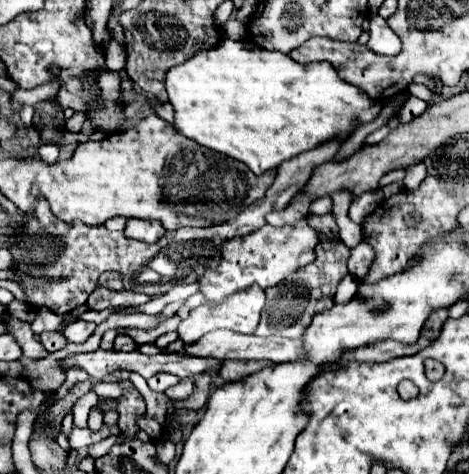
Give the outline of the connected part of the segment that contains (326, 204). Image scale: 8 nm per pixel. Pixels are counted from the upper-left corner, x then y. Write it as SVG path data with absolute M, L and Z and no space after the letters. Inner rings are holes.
M329 196L314 199L310 205L310 213L314 215L326 215L330 211L332 211L332 201Z

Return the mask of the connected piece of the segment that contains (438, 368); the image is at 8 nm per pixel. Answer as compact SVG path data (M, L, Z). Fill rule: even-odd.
M428 359L426 361L426 377L430 379L430 381L438 381L444 375L444 367L440 365L440 362L434 359Z

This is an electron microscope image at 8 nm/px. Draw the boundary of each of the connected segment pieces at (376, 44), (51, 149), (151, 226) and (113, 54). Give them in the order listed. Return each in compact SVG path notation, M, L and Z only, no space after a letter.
M380 15L370 17L370 39L366 47L374 53L386 55L386 53L398 53L400 39L398 35L386 25L386 21Z
M40 145L38 157L42 157L42 161L46 163L54 163L58 159L58 147L56 145Z
M130 219L124 229L124 235L128 239L136 239L142 243L156 243L160 237L164 237L164 233L166 233L166 229L162 229L162 225L158 225L158 221Z
M111 39L110 43L108 43L106 46L105 55L105 69L111 71L120 71L126 64L126 48L115 39Z

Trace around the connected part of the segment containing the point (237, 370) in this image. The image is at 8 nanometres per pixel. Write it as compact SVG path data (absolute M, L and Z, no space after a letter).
M222 361L218 375L224 381L238 381L238 379L244 379L244 377L264 369L266 365L272 365L272 363L268 363L268 361Z

